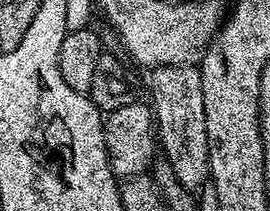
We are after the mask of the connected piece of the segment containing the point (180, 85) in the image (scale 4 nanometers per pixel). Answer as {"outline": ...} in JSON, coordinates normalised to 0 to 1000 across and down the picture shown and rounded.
{"outline":[[[681,299],[678,308],[619,308],[615,318],[563,322],[559,355],[567,355],[567,469],[559,464],[559,502],[574,550],[574,616],[589,645],[593,701],[611,716],[619,768],[630,796],[637,796],[659,858],[685,882],[689,905],[715,915],[726,910],[726,886],[744,886],[778,863],[774,844],[774,673],[767,668],[767,536],[752,536],[752,384],[744,379],[741,313],[704,308]]]}

